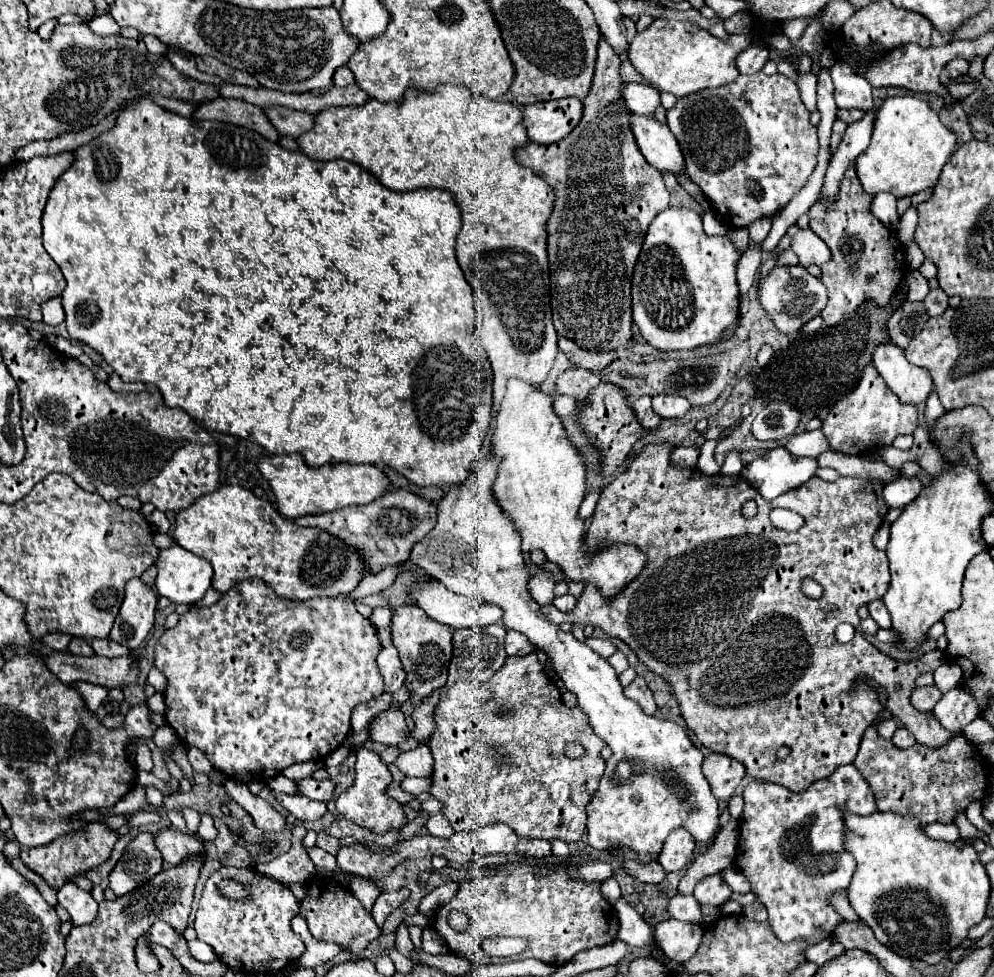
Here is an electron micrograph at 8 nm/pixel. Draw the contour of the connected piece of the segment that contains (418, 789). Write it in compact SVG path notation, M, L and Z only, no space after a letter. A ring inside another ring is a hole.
M405 778L401 782L401 788L417 796L417 794L421 794L421 792L431 788L431 778Z

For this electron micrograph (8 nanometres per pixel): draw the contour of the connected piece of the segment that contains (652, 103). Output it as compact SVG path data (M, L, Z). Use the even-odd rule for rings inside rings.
M629 82L623 86L621 96L625 98L629 110L639 116L653 116L661 106L661 92L643 82Z

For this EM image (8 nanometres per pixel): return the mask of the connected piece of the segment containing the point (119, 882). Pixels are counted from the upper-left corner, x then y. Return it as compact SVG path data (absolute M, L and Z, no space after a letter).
M141 832L127 844L123 856L119 858L119 862L111 870L109 886L115 892L115 896L123 896L123 894L131 892L133 888L137 888L139 884L149 882L161 870L161 864L163 864L163 858L161 858L161 854L157 854L157 848L153 846L153 836L149 832Z

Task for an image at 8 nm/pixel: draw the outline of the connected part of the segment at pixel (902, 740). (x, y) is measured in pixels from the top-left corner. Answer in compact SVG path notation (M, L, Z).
M897 728L897 732L893 734L893 744L897 748L909 748L909 746L915 744L915 738L913 738L913 734L909 734L909 730Z

